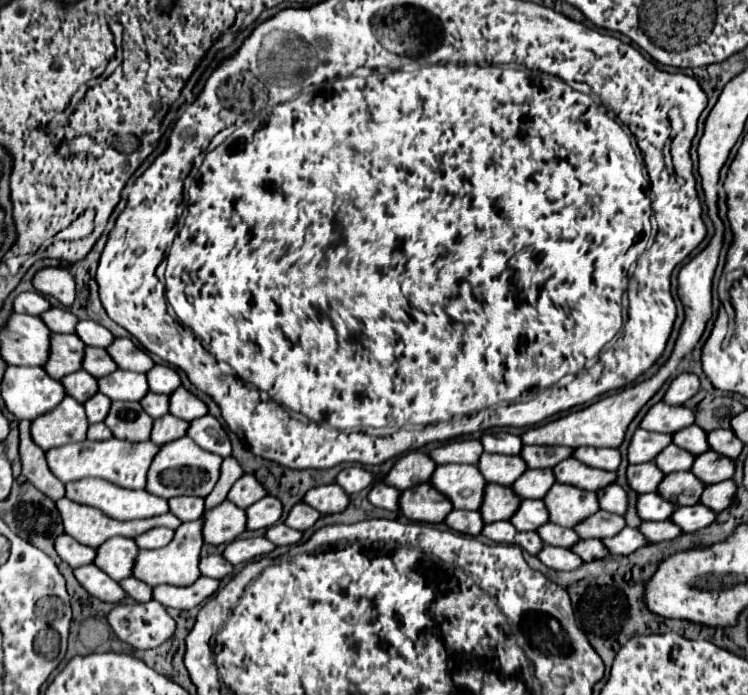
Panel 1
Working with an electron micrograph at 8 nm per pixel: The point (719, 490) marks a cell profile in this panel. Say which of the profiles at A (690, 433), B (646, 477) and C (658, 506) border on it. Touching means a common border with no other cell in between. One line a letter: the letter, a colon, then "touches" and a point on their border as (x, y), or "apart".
A: apart
B: apart
C: apart

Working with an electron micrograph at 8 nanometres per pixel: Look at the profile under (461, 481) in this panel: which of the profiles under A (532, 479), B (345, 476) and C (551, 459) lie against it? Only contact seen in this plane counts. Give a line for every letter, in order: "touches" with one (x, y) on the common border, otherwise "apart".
A: apart
B: apart
C: apart

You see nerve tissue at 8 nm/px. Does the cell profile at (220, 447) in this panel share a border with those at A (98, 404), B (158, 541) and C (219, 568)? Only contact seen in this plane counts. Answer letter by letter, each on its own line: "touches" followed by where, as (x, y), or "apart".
A: apart
B: apart
C: apart

